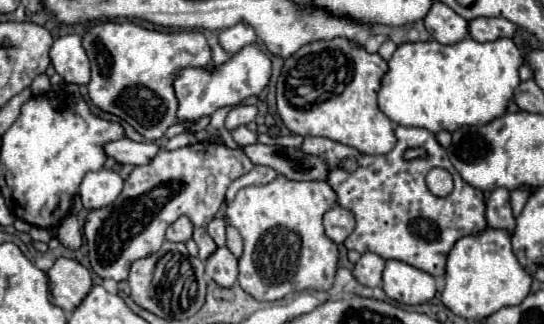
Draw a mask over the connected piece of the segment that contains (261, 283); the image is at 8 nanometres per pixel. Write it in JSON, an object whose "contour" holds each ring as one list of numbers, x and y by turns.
{"contour":[[277,178,269,184,241,188,225,208,227,222,241,232,245,242,243,254,239,258,241,288,255,300,267,302,275,302,287,294,303,290,329,290,339,268,339,248,325,234,323,214,337,204,337,196,327,182,293,182,287,178]]}

